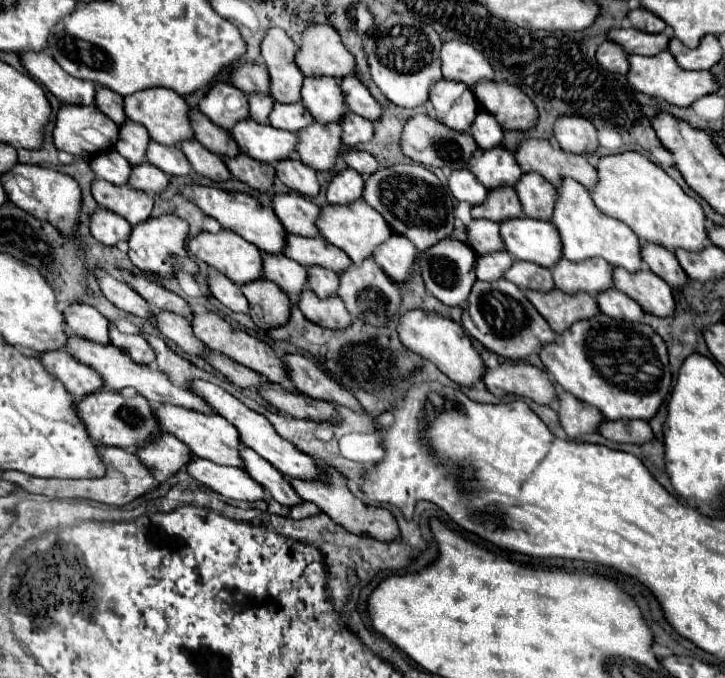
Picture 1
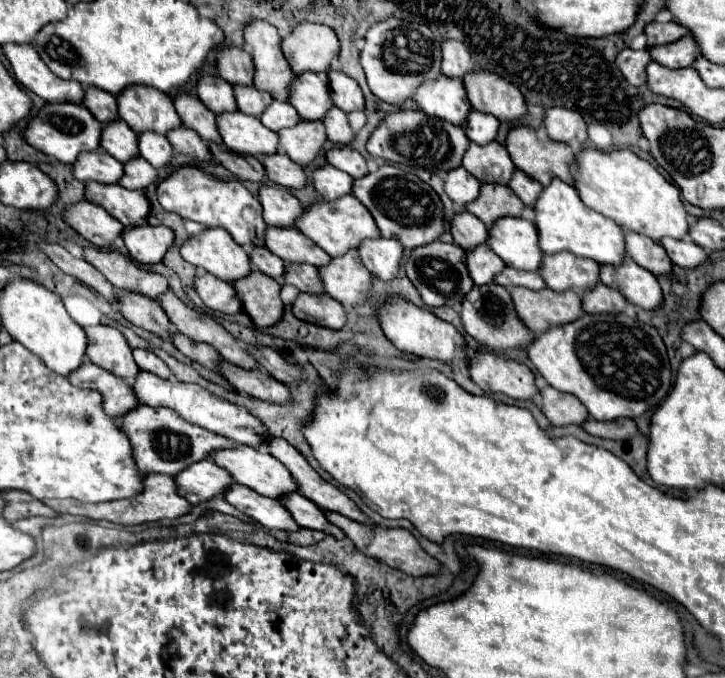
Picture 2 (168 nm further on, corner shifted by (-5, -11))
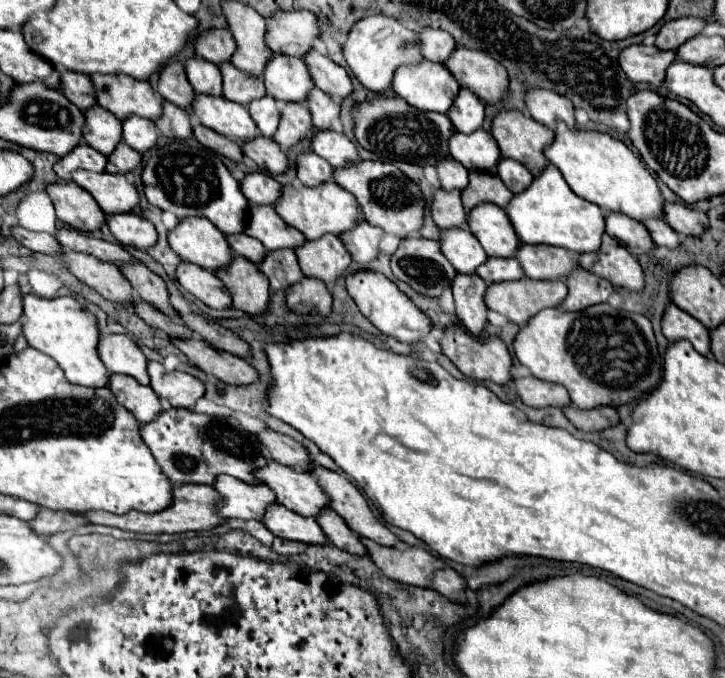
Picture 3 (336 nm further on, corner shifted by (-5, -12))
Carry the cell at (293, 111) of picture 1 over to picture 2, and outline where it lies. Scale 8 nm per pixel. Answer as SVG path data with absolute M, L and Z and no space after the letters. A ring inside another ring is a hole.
M272 101L264 113L260 115L260 121L270 131L280 131L284 127L292 127L292 123L300 121L300 115L296 115L296 109L290 103L284 101Z

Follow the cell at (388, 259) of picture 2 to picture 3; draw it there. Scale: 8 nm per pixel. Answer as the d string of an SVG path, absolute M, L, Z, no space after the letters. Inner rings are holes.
M368 222L358 224L356 228L344 232L340 238L344 242L344 246L348 248L350 256L354 258L354 262L358 262L360 266L368 266L370 262L374 262L380 256L380 238L382 238L382 228L370 226Z

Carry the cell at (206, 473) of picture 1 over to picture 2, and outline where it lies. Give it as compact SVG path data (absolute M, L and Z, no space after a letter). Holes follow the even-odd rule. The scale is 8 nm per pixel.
M236 483L232 491L224 495L224 499L230 505L234 505L238 511L256 519L266 529L272 529L272 531L278 529L278 531L288 531L288 533L300 529L300 525L294 521L294 517L282 503L276 503L276 499L268 499L244 485Z

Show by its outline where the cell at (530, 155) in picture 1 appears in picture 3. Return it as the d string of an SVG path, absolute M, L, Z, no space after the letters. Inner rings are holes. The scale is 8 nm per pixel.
M502 110L492 120L492 136L496 138L504 158L518 160L532 176L538 176L550 162L544 156L544 148L554 138L554 132L522 112Z

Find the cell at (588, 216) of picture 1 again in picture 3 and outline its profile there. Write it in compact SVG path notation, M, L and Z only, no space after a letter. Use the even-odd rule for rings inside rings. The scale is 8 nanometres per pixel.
M552 164L538 178L534 178L524 192L516 194L510 200L506 212L512 220L518 238L524 244L562 246L578 254L596 252L602 244L604 212L596 204L576 196L562 178L560 170Z

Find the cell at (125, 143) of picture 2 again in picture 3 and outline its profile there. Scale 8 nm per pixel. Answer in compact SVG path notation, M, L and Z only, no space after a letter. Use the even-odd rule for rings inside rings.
M94 106L84 112L86 114L86 124L84 124L84 140L90 144L94 150L102 152L104 156L110 156L112 150L122 142L120 128L122 122L112 116L112 112Z

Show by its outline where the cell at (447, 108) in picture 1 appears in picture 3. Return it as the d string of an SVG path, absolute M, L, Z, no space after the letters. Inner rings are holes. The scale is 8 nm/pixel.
M424 60L416 66L398 68L392 90L418 110L448 114L448 108L452 108L460 86L448 68Z

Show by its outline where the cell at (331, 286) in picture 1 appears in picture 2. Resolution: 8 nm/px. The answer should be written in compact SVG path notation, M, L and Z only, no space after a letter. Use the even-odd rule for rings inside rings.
M286 263L286 271L284 271L284 283L298 287L304 293L324 293L324 289L320 287L320 275L318 269L306 263Z

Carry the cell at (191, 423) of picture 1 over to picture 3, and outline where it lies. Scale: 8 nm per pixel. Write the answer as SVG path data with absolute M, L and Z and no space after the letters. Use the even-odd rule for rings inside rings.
M266 462L264 468L252 470L254 476L276 492L276 502L300 516L316 516L328 504L318 482L306 472L296 472L280 462Z

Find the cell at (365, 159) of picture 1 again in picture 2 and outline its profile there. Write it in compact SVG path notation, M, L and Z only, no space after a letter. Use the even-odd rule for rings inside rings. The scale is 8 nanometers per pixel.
M350 145L332 147L330 151L326 151L326 159L328 159L330 165L334 165L340 171L346 171L354 179L364 177L368 173L366 159L354 147L350 147Z

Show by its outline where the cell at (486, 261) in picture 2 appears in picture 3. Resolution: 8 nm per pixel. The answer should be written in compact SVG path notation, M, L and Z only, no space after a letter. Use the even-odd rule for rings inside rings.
M468 228L442 230L440 246L444 256L460 274L474 274L476 268L488 260L488 254L480 248L480 242Z

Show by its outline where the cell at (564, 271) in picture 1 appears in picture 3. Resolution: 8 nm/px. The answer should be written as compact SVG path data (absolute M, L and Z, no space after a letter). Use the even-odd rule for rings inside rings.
M522 244L516 258L532 280L566 280L570 272L580 266L574 252L566 248L548 248L544 244Z

